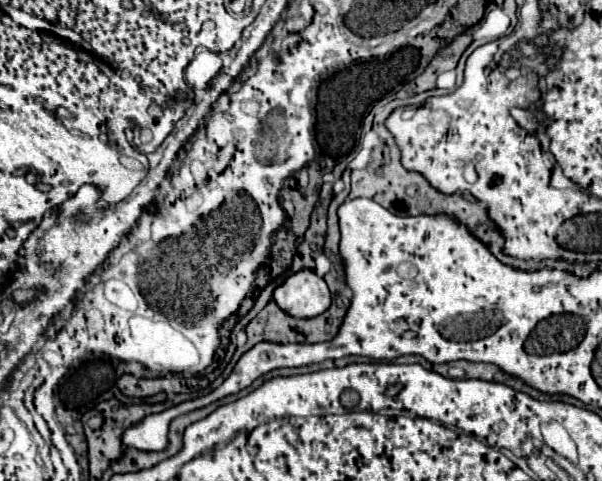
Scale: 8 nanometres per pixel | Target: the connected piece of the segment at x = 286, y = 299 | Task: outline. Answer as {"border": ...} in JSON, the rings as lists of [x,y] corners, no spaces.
{"border":[[[309,269],[291,275],[275,289],[273,299],[281,311],[295,319],[311,319],[331,307],[331,293],[325,279]]]}

